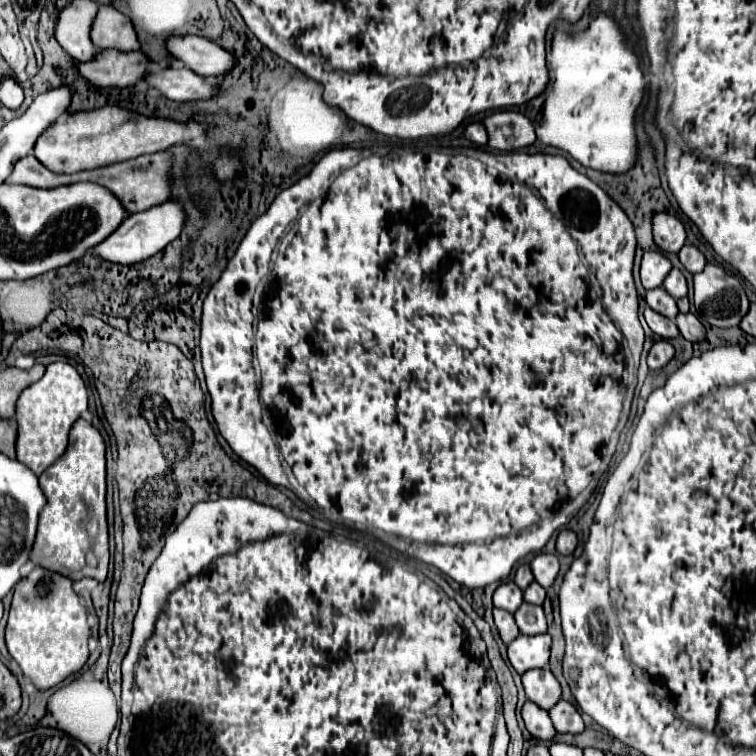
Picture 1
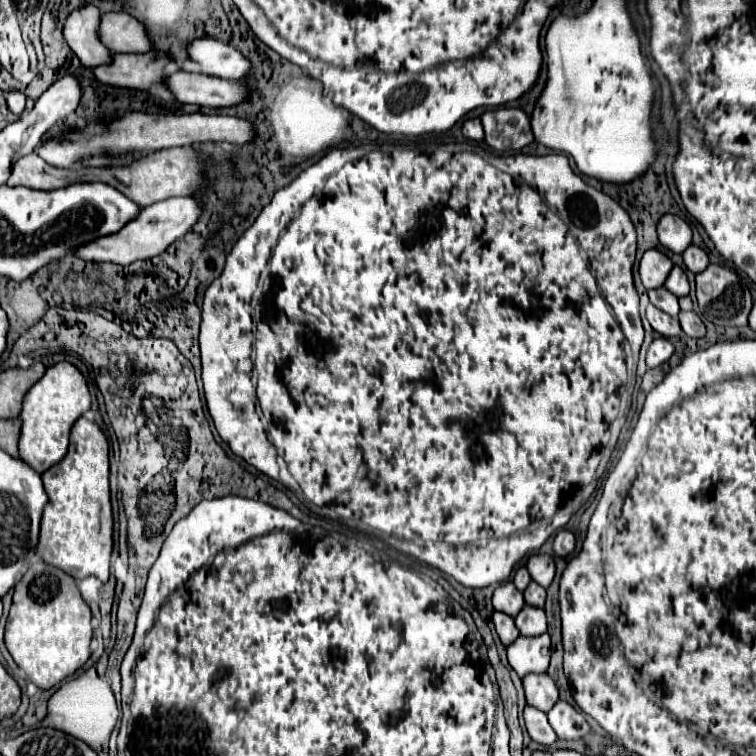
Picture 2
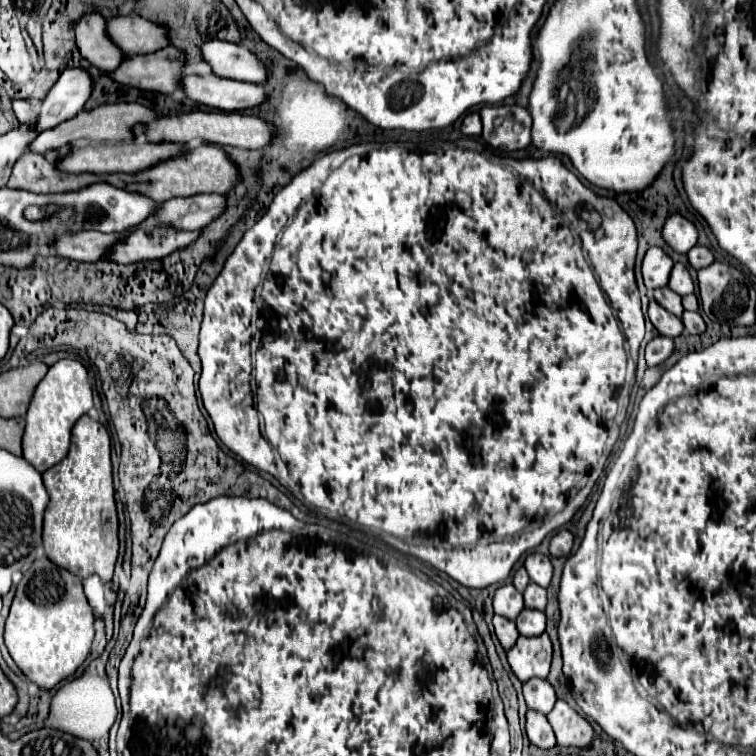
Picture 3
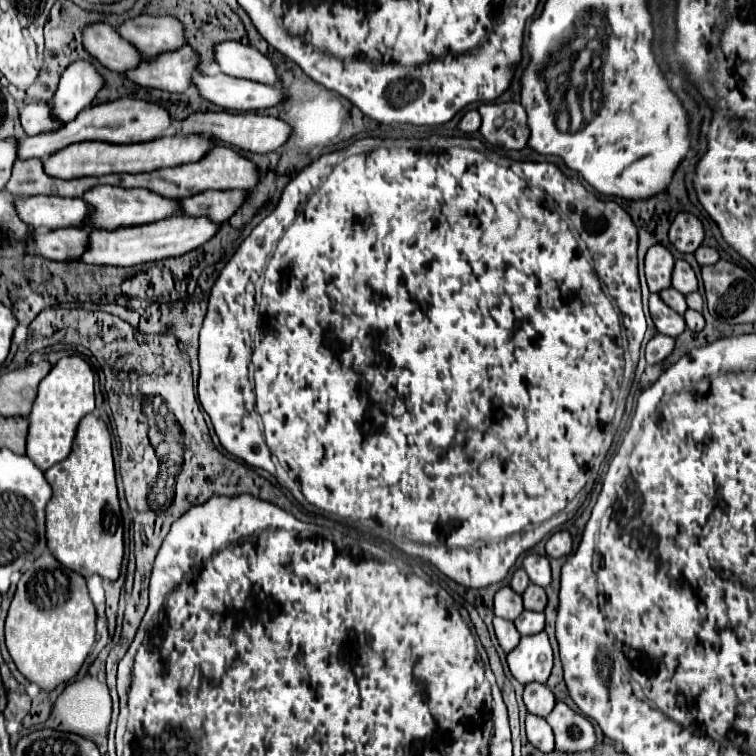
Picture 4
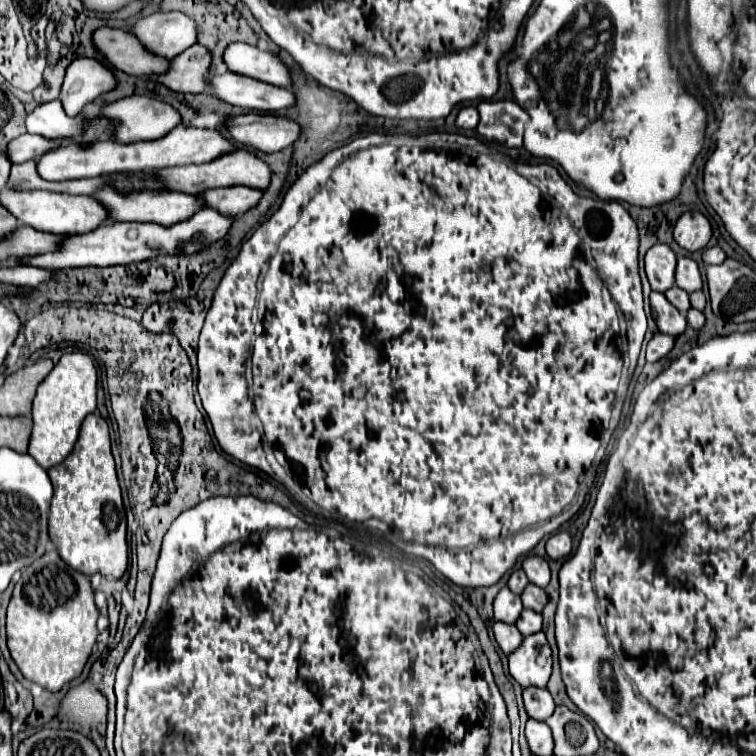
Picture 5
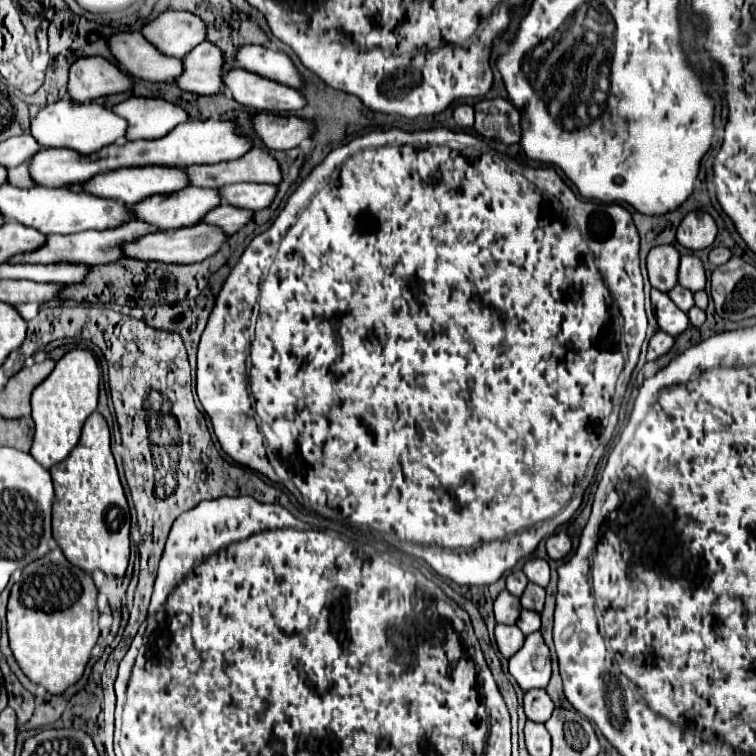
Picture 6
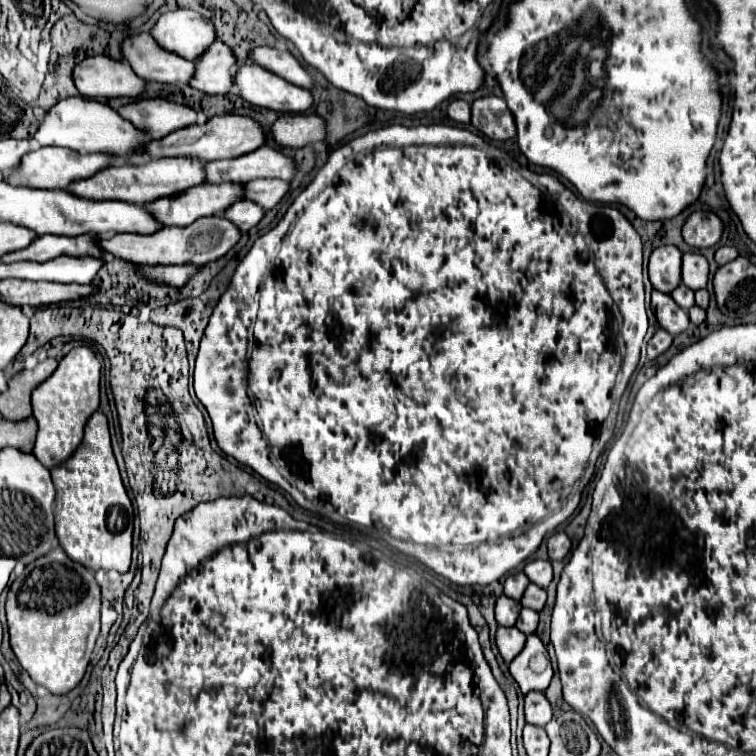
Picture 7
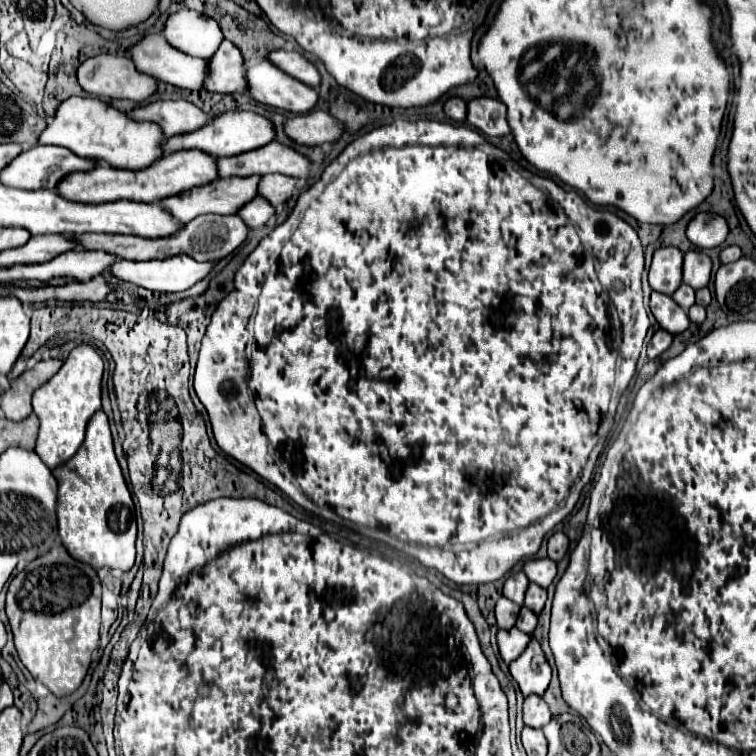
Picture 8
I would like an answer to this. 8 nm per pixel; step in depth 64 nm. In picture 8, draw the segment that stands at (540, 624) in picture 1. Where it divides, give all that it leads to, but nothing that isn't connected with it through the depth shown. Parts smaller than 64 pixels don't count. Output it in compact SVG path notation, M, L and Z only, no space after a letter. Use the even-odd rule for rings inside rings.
M522 606L520 616L518 616L518 622L516 622L516 628L522 630L522 632L526 632L526 634L532 634L534 628L536 628L536 622L538 622L538 616L530 608Z

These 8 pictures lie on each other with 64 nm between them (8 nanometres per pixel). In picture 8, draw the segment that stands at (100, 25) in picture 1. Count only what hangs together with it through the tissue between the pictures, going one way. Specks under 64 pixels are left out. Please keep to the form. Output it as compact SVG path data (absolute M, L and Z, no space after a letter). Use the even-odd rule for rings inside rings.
M182 8L168 16L164 36L174 48L198 58L210 58L224 40L216 20L190 8Z

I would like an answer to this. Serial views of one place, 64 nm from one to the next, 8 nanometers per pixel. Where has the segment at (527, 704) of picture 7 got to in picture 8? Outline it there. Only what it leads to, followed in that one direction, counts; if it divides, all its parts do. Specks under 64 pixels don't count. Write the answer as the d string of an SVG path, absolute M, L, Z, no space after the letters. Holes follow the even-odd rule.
M528 696L524 700L524 708L522 708L522 718L524 718L524 724L530 726L530 728L544 728L548 722L550 722L550 710L548 710L548 704L542 700L542 696Z

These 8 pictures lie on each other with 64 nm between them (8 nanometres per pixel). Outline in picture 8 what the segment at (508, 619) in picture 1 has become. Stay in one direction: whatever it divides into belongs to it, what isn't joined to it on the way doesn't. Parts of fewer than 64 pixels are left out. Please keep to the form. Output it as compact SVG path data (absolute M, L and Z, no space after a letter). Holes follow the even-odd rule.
M518 628L498 630L498 648L500 648L500 656L506 664L516 660L526 650L528 642L530 642L530 636L520 632Z

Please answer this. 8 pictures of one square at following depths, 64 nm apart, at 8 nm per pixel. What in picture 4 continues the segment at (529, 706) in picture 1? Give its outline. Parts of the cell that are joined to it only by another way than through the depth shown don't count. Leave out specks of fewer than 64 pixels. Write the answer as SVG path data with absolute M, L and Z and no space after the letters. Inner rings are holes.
M528 714L526 718L526 736L528 736L528 742L542 750L542 752L552 752L554 750L554 734L548 726L548 722L540 716L534 716L534 714Z

